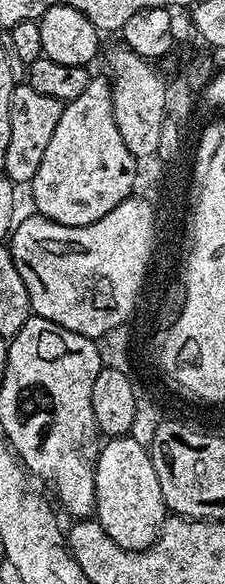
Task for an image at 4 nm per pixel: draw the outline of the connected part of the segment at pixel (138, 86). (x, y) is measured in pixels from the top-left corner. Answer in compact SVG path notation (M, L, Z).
M119 47L108 57L108 69L112 72L112 106L114 107L114 123L118 123L118 135L122 135L122 143L126 143L126 151L137 159L155 158L161 142L162 121L166 117L167 97L170 85L155 69L153 62L140 57L126 47Z

